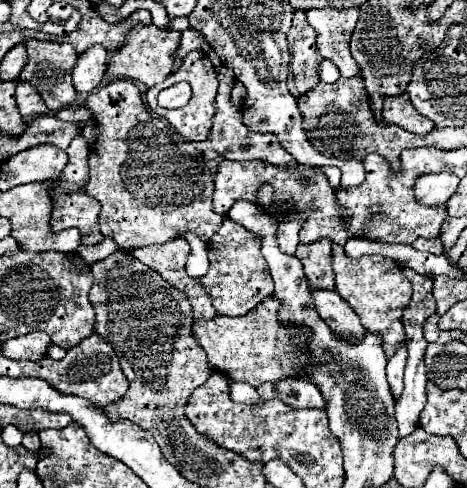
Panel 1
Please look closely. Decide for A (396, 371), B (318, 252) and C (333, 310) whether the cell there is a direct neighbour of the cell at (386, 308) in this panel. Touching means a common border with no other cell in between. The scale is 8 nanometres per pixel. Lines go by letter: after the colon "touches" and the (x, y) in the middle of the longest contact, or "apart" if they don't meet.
A: touches (396, 348)
B: touches (332, 266)
C: touches (352, 309)

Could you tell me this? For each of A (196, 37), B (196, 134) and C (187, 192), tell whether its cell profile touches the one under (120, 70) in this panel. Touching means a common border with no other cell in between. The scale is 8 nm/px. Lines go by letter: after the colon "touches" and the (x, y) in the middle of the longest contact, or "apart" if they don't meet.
A: touches (175, 52)
B: touches (161, 81)
C: touches (124, 78)

